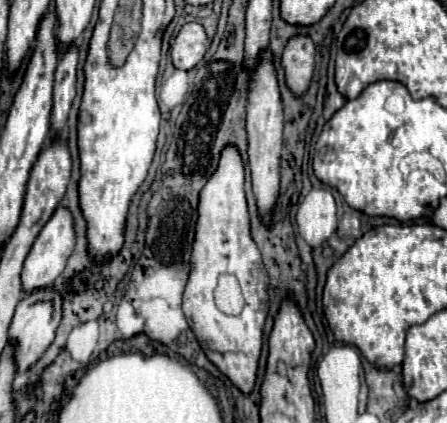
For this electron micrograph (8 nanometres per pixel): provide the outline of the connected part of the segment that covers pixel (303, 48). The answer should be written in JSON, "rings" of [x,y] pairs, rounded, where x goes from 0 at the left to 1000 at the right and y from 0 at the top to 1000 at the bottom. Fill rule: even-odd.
{"rings":[[[662,83],[649,87],[635,130],[631,130],[631,154],[640,168],[640,191],[644,206],[662,220],[676,225],[698,187],[702,168],[702,102],[689,83]]]}

